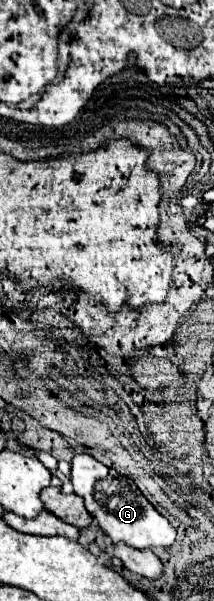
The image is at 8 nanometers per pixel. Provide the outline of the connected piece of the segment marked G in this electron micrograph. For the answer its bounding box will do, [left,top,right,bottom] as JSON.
[70,454,176,548]

